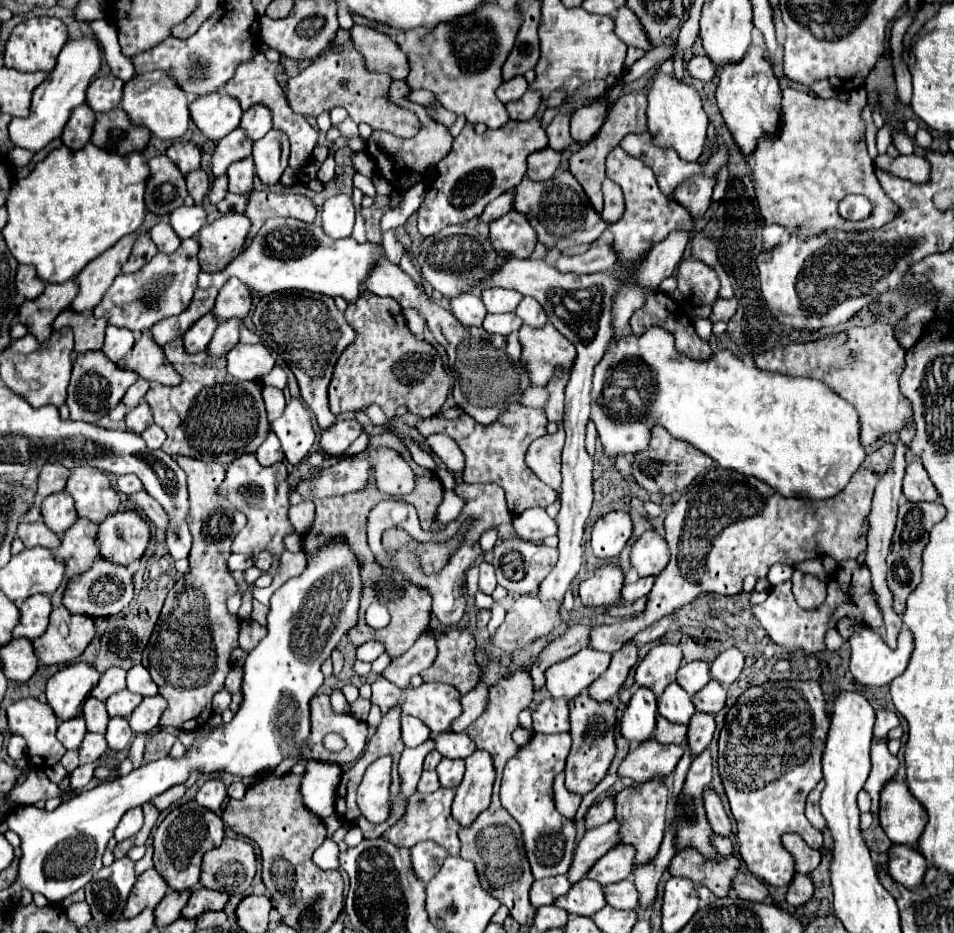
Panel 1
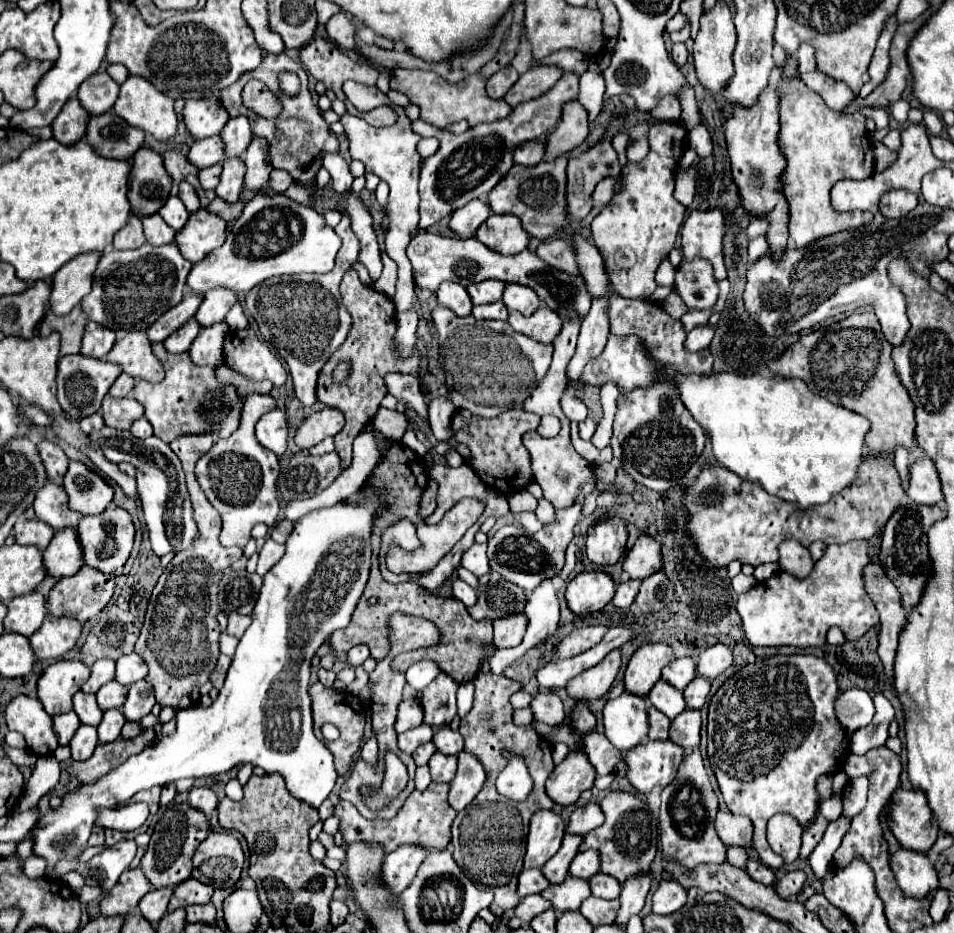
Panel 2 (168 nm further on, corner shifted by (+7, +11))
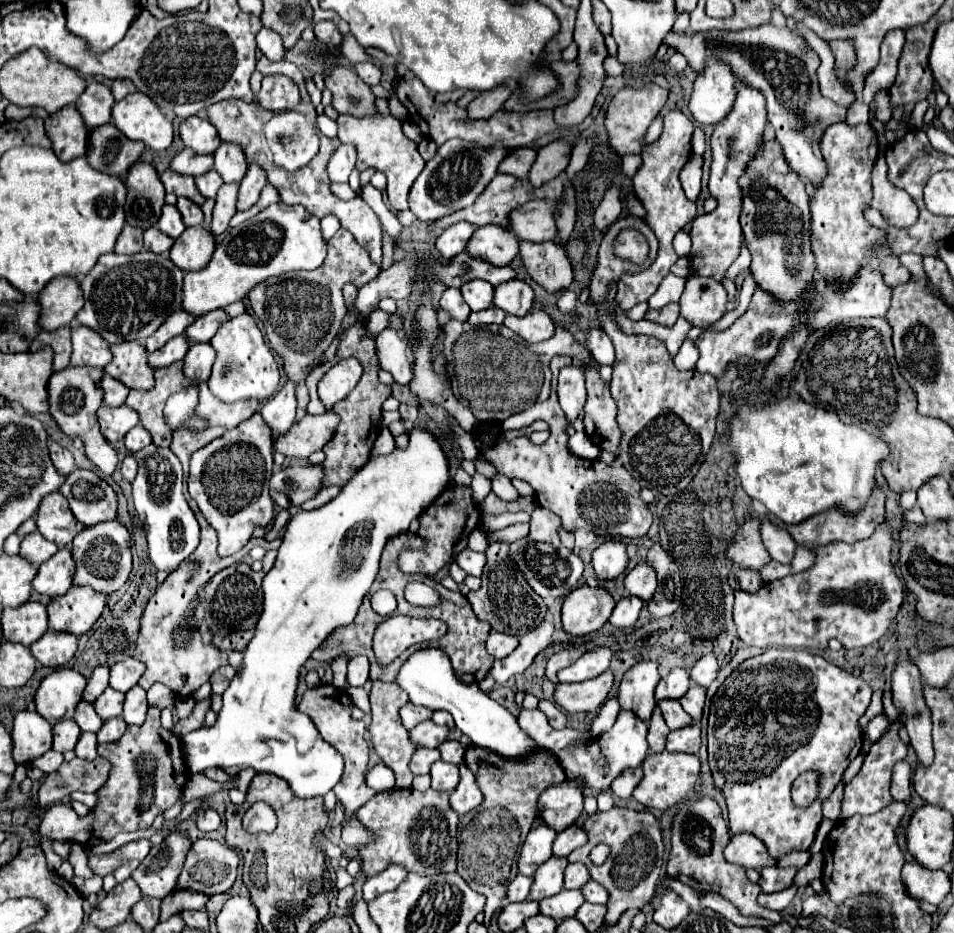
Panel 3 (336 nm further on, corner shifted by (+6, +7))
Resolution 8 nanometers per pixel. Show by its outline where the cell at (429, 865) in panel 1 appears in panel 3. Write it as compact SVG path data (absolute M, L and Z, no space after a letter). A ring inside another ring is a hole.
M388 866L382 874L378 876L372 876L364 882L362 890L364 890L364 900L370 902L374 900L376 896L384 894L384 892L390 892L390 890L396 890L398 884L404 880L408 872L402 868L402 866Z

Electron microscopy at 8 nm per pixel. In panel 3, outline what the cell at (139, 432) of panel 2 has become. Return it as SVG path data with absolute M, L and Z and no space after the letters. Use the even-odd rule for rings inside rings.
M134 426L128 434L126 434L126 438L124 438L124 444L126 444L126 450L130 452L130 454L134 454L136 450L142 450L144 446L148 446L152 442L152 438L150 438L150 434L144 430L144 426Z

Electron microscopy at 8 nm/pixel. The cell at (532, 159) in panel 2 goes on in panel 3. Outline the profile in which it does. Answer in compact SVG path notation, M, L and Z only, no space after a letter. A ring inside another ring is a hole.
M516 148L516 150L510 150L508 156L504 158L504 162L498 166L498 172L502 174L512 174L516 178L526 178L532 164L534 164L534 158L536 158L536 150L534 148Z

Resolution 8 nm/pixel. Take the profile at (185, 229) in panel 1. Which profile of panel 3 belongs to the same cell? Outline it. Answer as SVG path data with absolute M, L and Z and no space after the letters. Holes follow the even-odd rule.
M166 204L166 206L162 208L162 216L160 216L160 220L158 220L158 228L160 228L164 234L168 234L170 238L174 238L174 240L184 232L184 222L182 222L180 212L176 210L176 206Z

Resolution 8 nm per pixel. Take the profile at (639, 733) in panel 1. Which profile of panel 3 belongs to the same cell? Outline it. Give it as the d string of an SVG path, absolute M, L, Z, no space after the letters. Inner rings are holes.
M620 710L616 724L612 726L610 732L598 736L594 740L594 744L590 744L588 750L584 750L582 754L572 754L572 746L566 746L564 750L560 750L556 754L560 766L564 766L564 774L568 780L576 780L582 778L582 784L586 788L592 788L596 792L602 790L610 790L610 784L628 768L640 768L640 764L646 758L648 752L648 742L646 742L646 734L648 734L648 726L646 722L642 722L636 714L628 712L628 710Z

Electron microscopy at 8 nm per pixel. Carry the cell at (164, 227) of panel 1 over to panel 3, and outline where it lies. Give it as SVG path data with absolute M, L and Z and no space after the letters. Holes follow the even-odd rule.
M152 226L144 232L144 248L148 252L154 252L154 254L162 254L162 252L168 252L172 248L174 240L168 238L164 232L158 230L158 226Z

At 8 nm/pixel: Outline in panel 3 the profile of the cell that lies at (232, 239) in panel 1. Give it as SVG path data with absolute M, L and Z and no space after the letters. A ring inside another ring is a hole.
M198 226L198 228L186 228L182 236L174 242L170 248L170 260L180 266L180 270L190 272L190 270L202 270L208 266L212 254L214 254L216 242L214 236Z

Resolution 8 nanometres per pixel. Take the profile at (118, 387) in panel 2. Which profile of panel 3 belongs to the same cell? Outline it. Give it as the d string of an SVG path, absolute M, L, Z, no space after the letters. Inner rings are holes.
M104 374L104 378L100 380L100 388L104 390L104 404L106 406L122 406L126 396L128 396L128 388L120 382L116 382L112 376Z

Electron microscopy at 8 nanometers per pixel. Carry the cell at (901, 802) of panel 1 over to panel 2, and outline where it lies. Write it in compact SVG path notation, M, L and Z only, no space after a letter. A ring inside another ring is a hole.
M897 788L897 792L891 796L891 802L889 802L889 828L891 828L893 836L897 838L897 842L907 850L911 848L917 852L927 852L935 844L937 826L931 820L931 810L929 810L925 794L921 790Z

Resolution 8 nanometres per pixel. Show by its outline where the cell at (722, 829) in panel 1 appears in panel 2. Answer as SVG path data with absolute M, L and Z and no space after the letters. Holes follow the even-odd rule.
M719 810L715 818L715 830L723 844L735 844L735 846L751 846L751 834L753 826L747 816L733 816L723 810Z

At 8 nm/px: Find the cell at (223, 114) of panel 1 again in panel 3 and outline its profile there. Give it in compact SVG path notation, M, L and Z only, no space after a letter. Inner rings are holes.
M190 116L180 124L182 144L196 154L214 154L220 146L216 128L204 116Z

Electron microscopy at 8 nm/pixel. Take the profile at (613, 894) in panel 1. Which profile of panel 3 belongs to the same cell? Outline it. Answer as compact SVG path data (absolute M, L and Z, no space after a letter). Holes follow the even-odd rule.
M588 882L582 888L582 894L584 894L586 902L592 902L592 904L606 904L608 902L608 892L604 892L604 886L600 886L596 882Z

